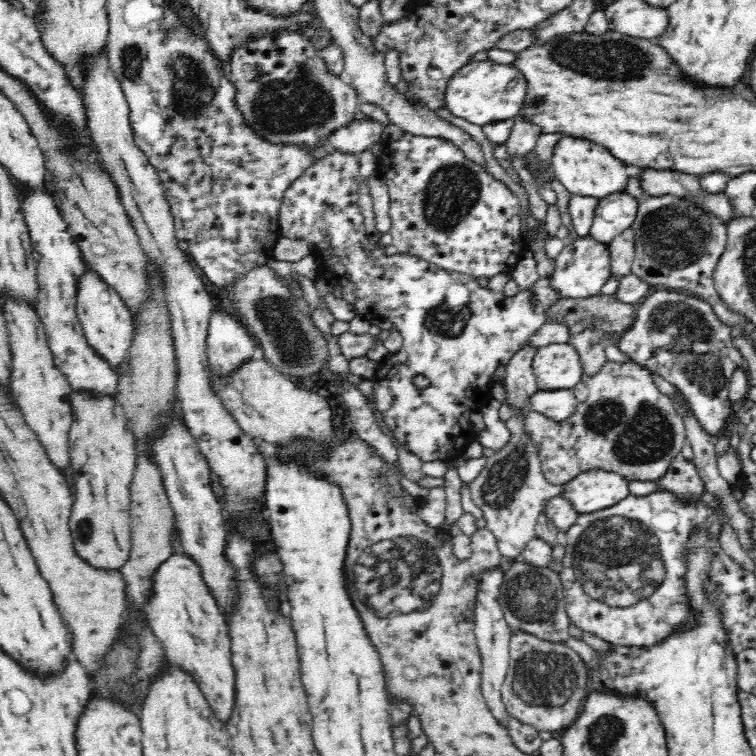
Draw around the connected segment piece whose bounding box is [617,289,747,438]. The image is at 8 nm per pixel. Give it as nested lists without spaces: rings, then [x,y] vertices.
[[[656,290],[638,306],[637,316],[632,328],[619,337],[617,348],[634,362],[656,372],[660,377],[682,391],[690,402],[693,414],[699,418],[713,436],[720,436],[732,412],[732,403],[728,400],[728,384],[736,372],[747,368],[747,361],[740,350],[732,344],[730,327],[715,314],[714,307],[695,295],[685,296],[681,292]]]

